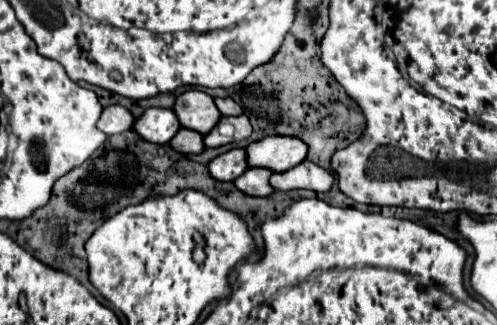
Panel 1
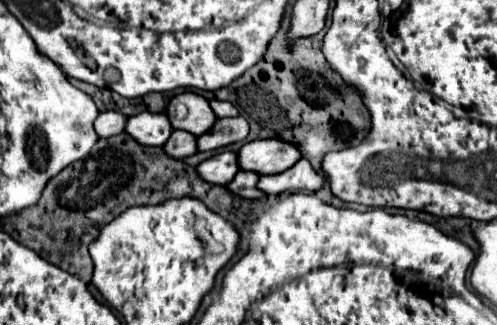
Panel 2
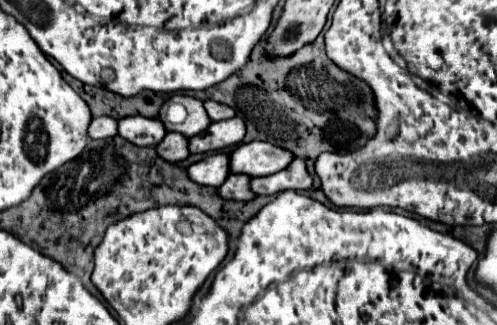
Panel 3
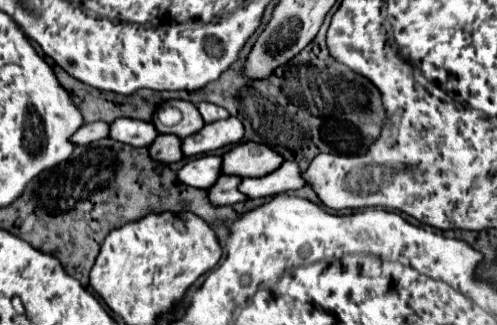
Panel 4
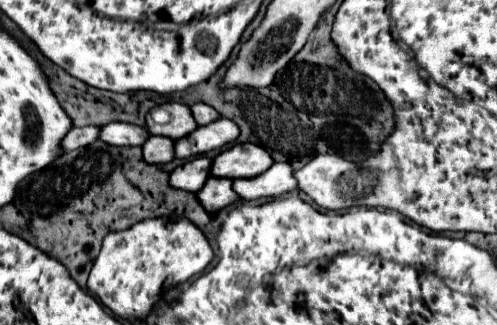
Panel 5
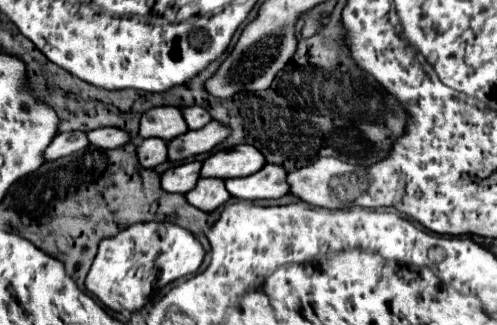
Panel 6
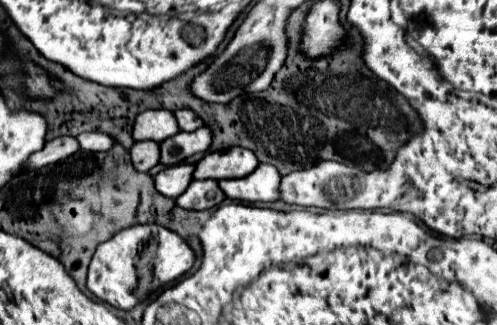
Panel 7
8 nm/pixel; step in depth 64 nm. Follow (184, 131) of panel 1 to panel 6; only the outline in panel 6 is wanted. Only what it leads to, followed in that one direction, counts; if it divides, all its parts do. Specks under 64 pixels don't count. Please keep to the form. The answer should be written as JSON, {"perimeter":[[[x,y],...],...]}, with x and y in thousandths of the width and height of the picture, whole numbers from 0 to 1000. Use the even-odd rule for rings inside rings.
{"perimeter":[[[298,425],[278,443],[278,486],[290,517],[314,517],[338,492],[338,437],[318,425]]]}

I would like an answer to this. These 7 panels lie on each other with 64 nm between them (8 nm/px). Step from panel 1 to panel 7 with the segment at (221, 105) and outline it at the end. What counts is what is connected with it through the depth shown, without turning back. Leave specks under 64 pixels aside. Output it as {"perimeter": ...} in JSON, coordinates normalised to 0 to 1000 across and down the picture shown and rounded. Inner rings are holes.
{"perimeter":[[[382,332],[354,338],[354,363],[358,363],[358,382],[370,406],[386,406],[386,400],[398,400],[402,388],[410,388],[410,369]]]}

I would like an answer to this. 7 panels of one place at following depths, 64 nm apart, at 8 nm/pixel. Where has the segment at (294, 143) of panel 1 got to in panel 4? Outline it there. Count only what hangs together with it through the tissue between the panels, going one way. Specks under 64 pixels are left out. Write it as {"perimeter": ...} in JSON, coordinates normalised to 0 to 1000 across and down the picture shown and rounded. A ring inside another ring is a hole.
{"perimeter":[[[487,437],[459,462],[451,480],[451,535],[475,535],[487,548],[499,542],[535,542],[571,505],[571,480],[539,455],[539,443]]]}

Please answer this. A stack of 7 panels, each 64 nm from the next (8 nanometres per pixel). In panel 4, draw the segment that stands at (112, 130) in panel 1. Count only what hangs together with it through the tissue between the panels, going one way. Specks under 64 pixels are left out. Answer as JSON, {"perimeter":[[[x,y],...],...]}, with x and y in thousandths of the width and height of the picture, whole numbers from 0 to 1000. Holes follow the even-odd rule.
{"perimeter":[[[193,369],[193,375],[169,382],[169,394],[161,394],[161,406],[153,406],[153,418],[145,418],[145,437],[149,443],[181,443],[181,437],[217,425],[217,412],[221,412],[221,382]]]}

